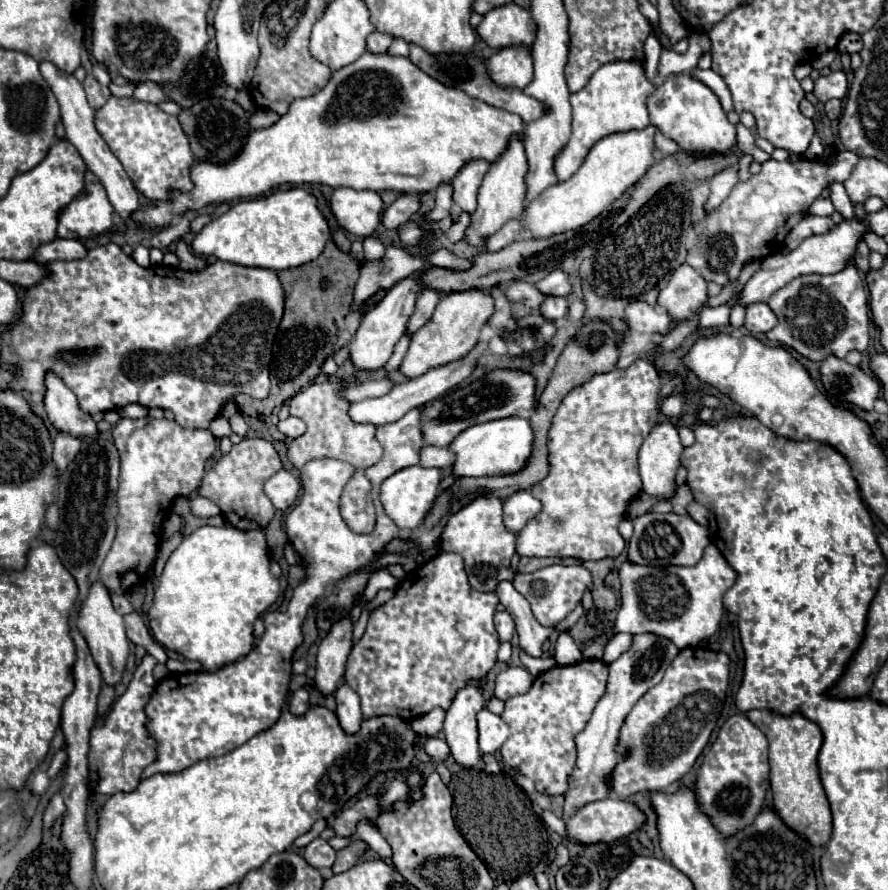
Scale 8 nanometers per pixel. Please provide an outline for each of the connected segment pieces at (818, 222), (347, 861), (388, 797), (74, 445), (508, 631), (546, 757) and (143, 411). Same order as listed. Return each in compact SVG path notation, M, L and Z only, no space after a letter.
M806 215L786 237L784 241L784 251L792 251L796 249L806 237L812 237L812 235L820 235L820 233L826 233L834 227L834 221L832 217L818 217L818 215Z
M356 841L352 843L350 847L338 851L338 857L336 857L336 865L332 867L332 873L342 873L342 871L348 871L354 863L358 863L358 857L364 853L368 845L364 841Z
M394 779L387 785L385 792L382 794L382 799L378 799L380 807L391 805L392 801L407 797L408 788L405 783Z
M58 433L54 439L54 463L58 473L64 473L66 465L72 461L72 457L76 457L76 453L80 451L84 439L82 437L72 437L68 433Z
M506 609L496 611L494 623L496 623L496 631L500 635L500 641L510 641L512 635L514 635L514 619L512 619L512 615Z
M586 659L576 665L558 667L558 677L550 677L542 681L542 675L538 675L530 687L528 693L516 695L506 701L506 709L500 715L508 727L510 737L502 745L502 763L506 767L518 769L524 777L530 777L536 783L536 791L542 795L564 795L568 791L568 777L574 771L576 765L576 735L586 727L596 703L604 697L608 683L608 665L600 659Z
M132 403L132 405L122 407L118 413L120 413L120 417L134 417L134 419L138 419L138 417L146 417L148 415L148 407Z

